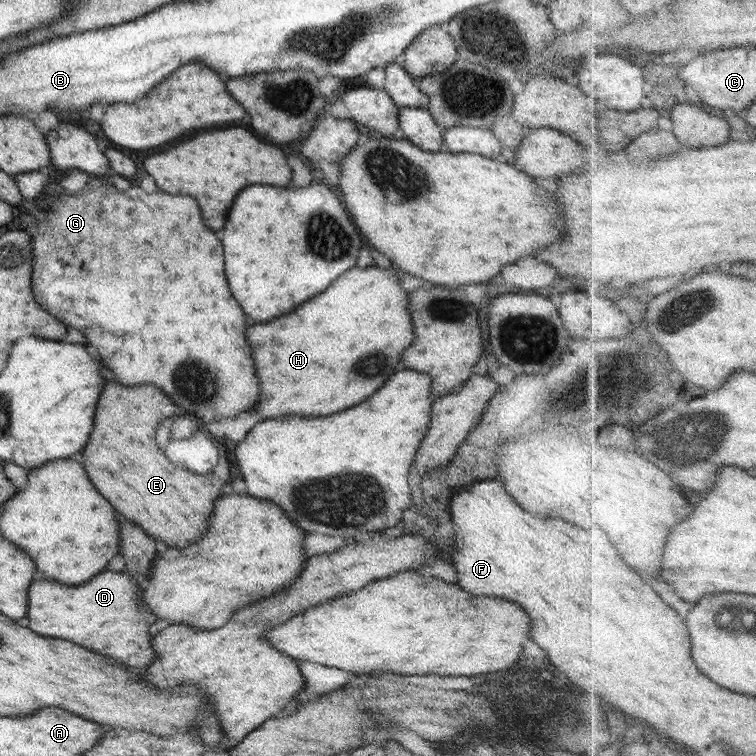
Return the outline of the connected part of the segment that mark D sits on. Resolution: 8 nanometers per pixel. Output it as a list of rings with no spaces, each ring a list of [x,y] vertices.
[[[102,572],[82,586],[36,580],[28,588],[28,628],[45,637],[61,638],[108,656],[126,668],[144,668],[154,658],[150,632],[156,616],[142,606],[140,588],[129,572]]]

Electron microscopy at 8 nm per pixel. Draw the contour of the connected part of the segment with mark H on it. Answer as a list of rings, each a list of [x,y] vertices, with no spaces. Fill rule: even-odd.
[[[352,268],[342,274],[328,290],[298,306],[294,312],[274,322],[254,324],[246,330],[248,344],[260,380],[258,404],[250,410],[262,420],[282,416],[328,416],[348,406],[356,406],[372,396],[400,362],[400,354],[414,340],[408,312],[408,292],[400,284],[405,276],[396,276],[384,268]]]

